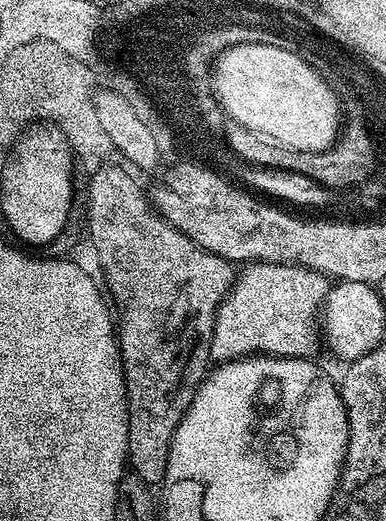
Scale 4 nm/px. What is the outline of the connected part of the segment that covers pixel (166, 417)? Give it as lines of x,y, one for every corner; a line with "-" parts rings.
115,170
108,175
103,171
98,173
91,193
91,214
98,221
102,265
105,265
110,285
113,285
110,297
116,306
118,350
126,380
128,452
132,454
138,474
142,473
148,483
156,483
166,480
168,451
176,435
176,427
211,368
210,344
214,320
226,292
234,288
236,269
231,262
209,253
176,226
170,225
159,216
154,205
145,209
138,193
143,186
139,179
133,177
135,174
130,173

